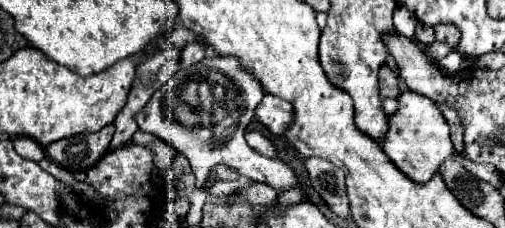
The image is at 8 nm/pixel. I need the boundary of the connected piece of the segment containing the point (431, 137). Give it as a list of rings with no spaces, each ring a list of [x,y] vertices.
[[[402,90],[398,94],[398,110],[388,116],[388,130],[380,146],[388,158],[398,164],[398,170],[402,170],[414,182],[426,182],[438,172],[444,160],[456,154],[450,142],[450,126],[440,108],[430,98],[412,90]]]

